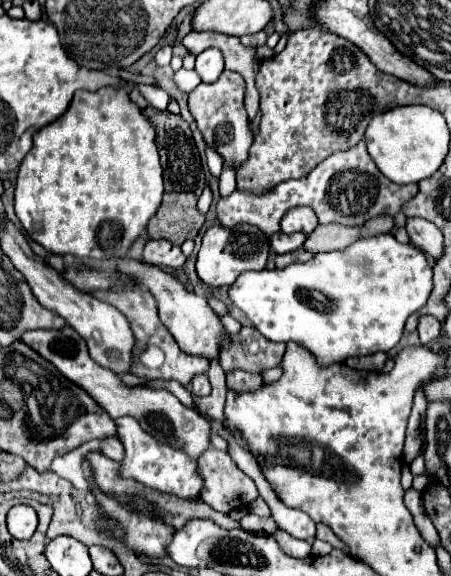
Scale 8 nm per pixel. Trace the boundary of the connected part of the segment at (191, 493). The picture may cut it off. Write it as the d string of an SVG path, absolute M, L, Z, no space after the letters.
M123 416L115 420L117 424L117 438L125 448L125 458L121 462L119 476L121 478L131 478L141 482L147 488L155 488L165 494L173 494L183 500L195 500L199 498L199 492L203 488L203 480L197 472L197 462L191 460L185 452L179 452L171 448L169 444L155 444L155 438L147 434L139 422L131 416Z

